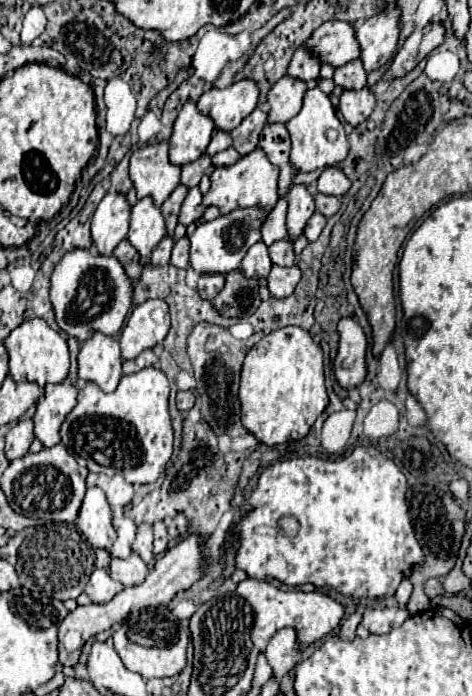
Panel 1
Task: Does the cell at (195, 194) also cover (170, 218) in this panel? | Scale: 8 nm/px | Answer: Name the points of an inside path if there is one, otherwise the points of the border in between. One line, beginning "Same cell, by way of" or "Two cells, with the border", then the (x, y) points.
Two cells, with the border (178, 224), (178, 216), (183, 201), (187, 196), (188, 190)

